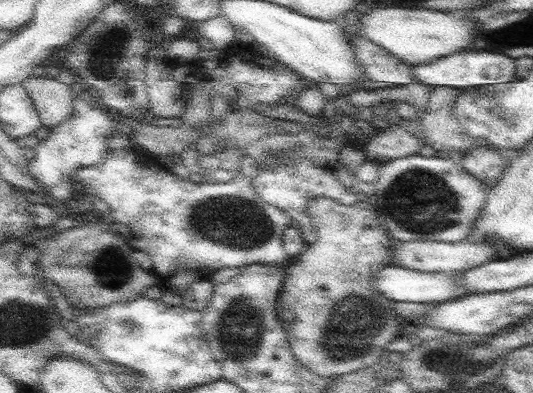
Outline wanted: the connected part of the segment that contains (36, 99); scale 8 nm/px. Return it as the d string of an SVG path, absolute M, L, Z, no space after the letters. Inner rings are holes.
M56 76L27 77L23 82L39 113L42 126L55 128L74 111L72 86L56 80Z

